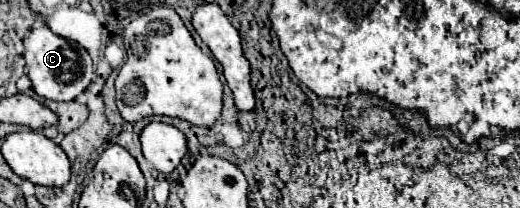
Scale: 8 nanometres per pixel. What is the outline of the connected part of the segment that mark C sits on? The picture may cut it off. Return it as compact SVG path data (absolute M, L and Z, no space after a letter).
M47 26L31 30L23 42L25 42L23 58L27 62L27 76L37 96L55 102L71 102L91 84L95 72L93 60L85 48L79 48L79 44L63 40L61 36L53 34Z

